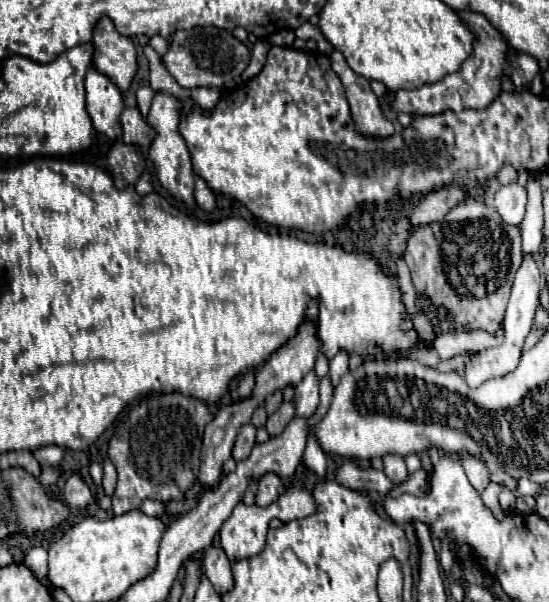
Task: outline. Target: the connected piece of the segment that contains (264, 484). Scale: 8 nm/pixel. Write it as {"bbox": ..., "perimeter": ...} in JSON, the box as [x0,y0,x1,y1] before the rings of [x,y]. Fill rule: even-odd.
{"bbox":[256,472,284,508],"perimeter":[[[272,472],[264,474],[258,482],[258,492],[256,492],[256,506],[266,508],[270,506],[274,500],[278,500],[278,496],[284,494],[284,486],[280,482],[280,478]]]}

